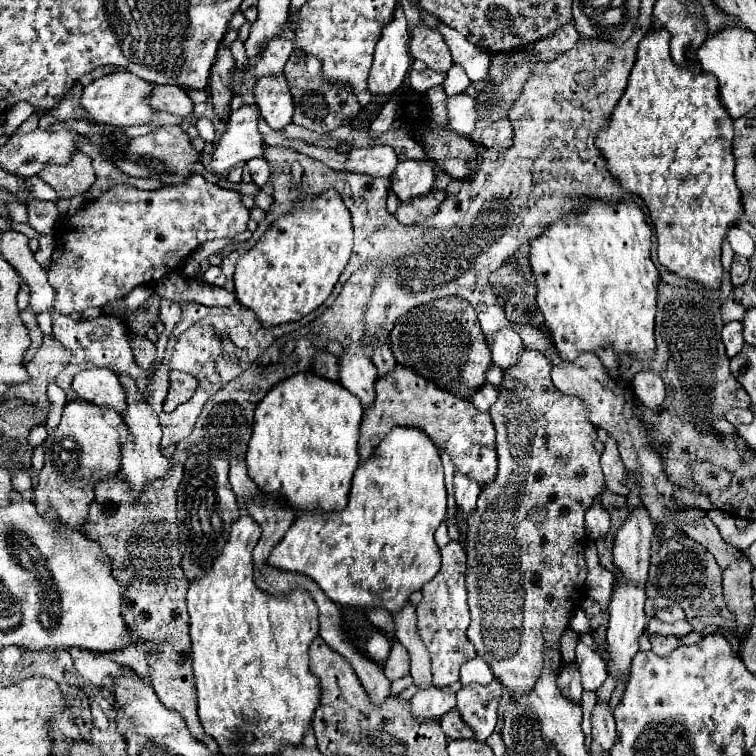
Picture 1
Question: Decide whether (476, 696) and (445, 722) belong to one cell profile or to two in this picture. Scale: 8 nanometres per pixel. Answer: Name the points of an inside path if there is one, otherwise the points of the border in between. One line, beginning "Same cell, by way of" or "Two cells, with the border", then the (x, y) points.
Two cells, with the border (456, 708), (460, 712), (461, 718), (464, 720), (465, 726), (468, 726), (469, 730), (473, 731), (473, 738)

